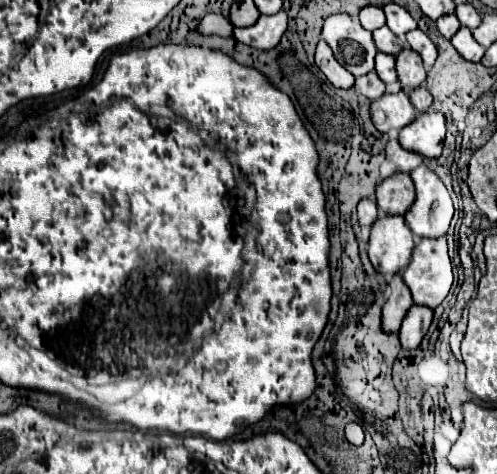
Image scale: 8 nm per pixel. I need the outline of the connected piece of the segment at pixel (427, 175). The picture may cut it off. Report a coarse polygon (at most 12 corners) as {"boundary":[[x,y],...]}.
{"boundary":[[424,164],[410,176],[414,206],[404,214],[416,236],[444,236],[454,214],[444,182]]}

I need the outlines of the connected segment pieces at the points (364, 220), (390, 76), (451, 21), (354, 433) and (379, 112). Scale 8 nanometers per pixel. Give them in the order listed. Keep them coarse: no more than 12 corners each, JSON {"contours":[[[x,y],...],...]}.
{"contours":[[[358,202],[358,222],[370,226],[378,218],[376,202]],[[378,52],[376,74],[386,84],[396,82],[394,56]],[[456,14],[436,20],[444,38],[452,38],[460,28]],[[346,424],[348,442],[360,446],[364,442],[362,426]],[[388,90],[370,104],[380,132],[402,130],[416,118],[408,94]]]}

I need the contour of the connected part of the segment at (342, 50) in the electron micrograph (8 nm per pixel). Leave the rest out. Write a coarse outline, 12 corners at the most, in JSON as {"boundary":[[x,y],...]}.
{"boundary":[[348,14],[324,22],[322,38],[356,78],[374,70],[372,32]]}

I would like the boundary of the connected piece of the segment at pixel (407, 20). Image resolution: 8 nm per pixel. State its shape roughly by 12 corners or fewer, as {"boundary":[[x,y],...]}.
{"boundary":[[398,4],[384,6],[388,28],[404,36],[416,28],[414,18]]}

